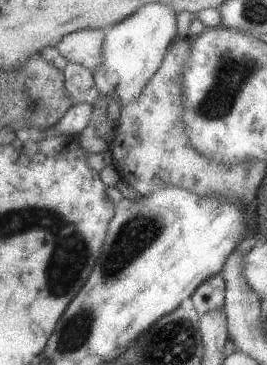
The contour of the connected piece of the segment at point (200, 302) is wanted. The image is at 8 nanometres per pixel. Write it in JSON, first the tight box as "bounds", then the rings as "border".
{"bounds":[192,273,226,316],"border":[[[219,273],[209,276],[192,293],[194,309],[202,316],[205,312],[222,309],[225,301],[226,281]]]}

